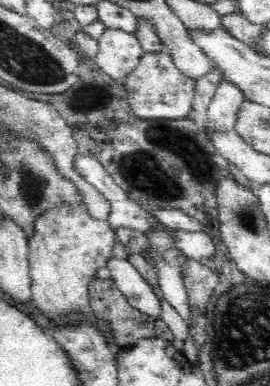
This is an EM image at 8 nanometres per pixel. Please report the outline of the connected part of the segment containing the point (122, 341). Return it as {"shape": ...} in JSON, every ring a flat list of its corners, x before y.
{"shape":[[94,278,88,286,88,297,90,297,89,303,93,310,93,316,101,320,103,324,108,324,108,330,112,332,112,339,115,340,119,349,131,347,139,340,155,337,155,318,142,314,137,308,134,308,124,293,116,286,114,279]]}

